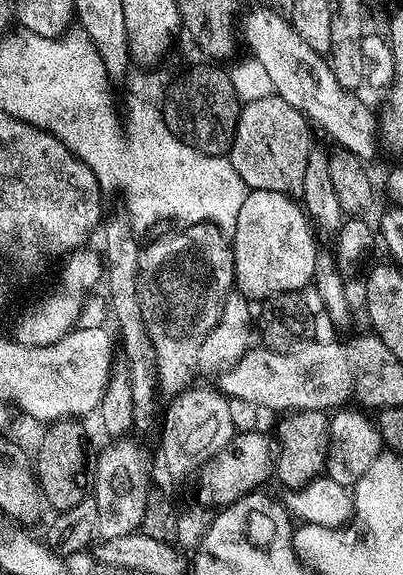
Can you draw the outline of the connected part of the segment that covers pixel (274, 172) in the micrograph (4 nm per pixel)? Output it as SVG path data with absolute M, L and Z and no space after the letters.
M278 95L247 101L239 112L230 149L236 176L242 178L245 189L278 191L291 198L299 197L307 163L314 156L312 132L310 121Z

